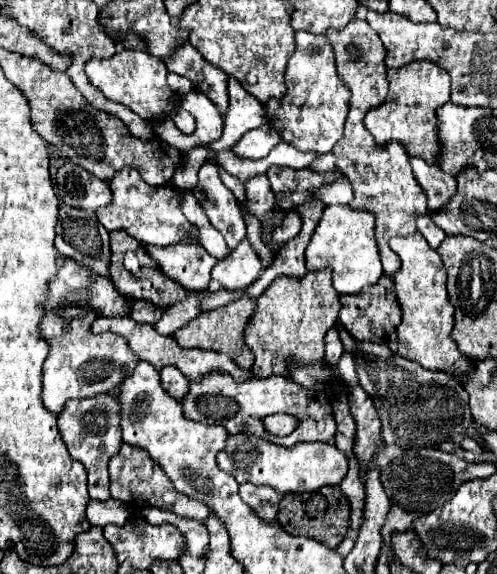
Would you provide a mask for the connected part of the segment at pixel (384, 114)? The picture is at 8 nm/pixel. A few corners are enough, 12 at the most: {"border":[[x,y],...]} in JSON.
{"border":[[419,60],[389,68],[387,100],[367,112],[377,144],[397,140],[437,164],[435,110],[449,74]]}

